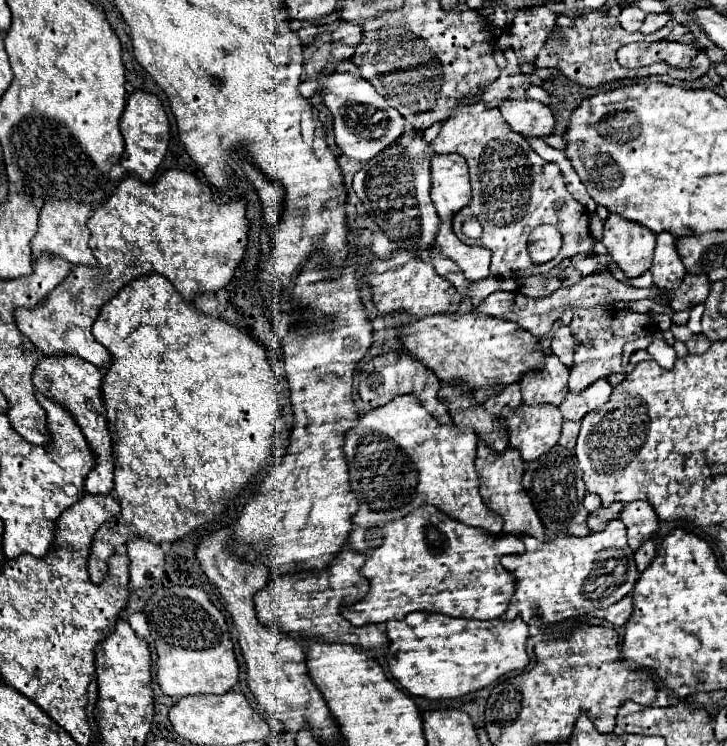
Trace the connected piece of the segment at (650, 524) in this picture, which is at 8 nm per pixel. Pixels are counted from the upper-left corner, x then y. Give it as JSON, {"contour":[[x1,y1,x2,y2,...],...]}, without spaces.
{"contour":[[633,501,623,507,623,513,619,517,627,527,629,547,637,551,647,539,657,539,661,543,659,535,659,517,653,511,647,501]]}

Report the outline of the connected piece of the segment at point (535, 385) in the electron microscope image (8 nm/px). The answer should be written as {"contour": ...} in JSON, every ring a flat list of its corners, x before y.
{"contour":[[547,355,545,369,527,373,527,377,523,377,523,381,519,383,523,403,525,405,549,403,559,407,567,397,567,379,569,369,555,355]]}

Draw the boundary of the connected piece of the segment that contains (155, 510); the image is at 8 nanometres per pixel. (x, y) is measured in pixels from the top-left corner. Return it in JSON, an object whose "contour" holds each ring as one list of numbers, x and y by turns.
{"contour":[[151,273,147,277,139,277,133,279,127,287,123,287,111,301,103,303,103,309,99,311,97,321,93,323,93,337,97,343,101,343,109,353,111,353,111,363,107,367,107,373,103,375,103,403,105,403,105,411,107,411,107,425,109,425,109,435,111,435,111,443,113,443,113,463,115,463,115,493,117,493,117,501,121,505,121,513,109,521,105,521,91,543,91,551,89,551,89,559,87,559,87,569,89,569,89,579,93,583,101,583,103,577,107,577,107,559,109,555,113,555,117,551,119,545,125,545,131,537,141,537,147,539,151,543,173,543,177,539,181,539,183,535,195,531,199,525,213,521,225,507,225,499,227,497,235,497,245,485,247,481,261,469,267,465,269,457,271,457,271,447,273,447,273,433,275,427,281,425,283,421,279,419,279,395,275,391,275,375,273,369,267,363,265,357,265,349,261,343,257,343,255,339,251,339,247,333,243,333,239,327,205,315,201,311,195,309,193,303,187,303,177,289,159,273]]}

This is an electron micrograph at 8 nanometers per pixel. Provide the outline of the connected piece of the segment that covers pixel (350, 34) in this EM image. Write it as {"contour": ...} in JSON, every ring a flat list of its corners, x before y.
{"contour":[[341,21,339,23,339,29,333,33,333,41,341,41,345,45,359,45,361,43,361,37,363,37,363,27,359,25,351,25,347,21]]}

